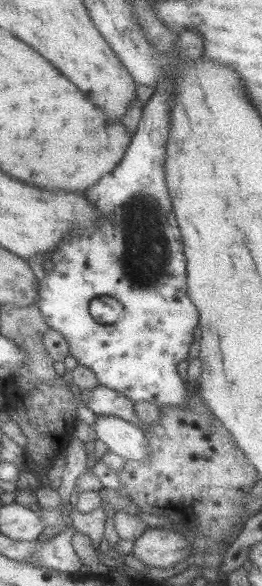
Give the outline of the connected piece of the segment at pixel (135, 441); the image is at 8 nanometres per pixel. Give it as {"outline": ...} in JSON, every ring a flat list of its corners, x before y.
{"outline":[[97,415,91,427,110,452,124,460,141,461,147,457,148,445,143,430,122,417]]}

